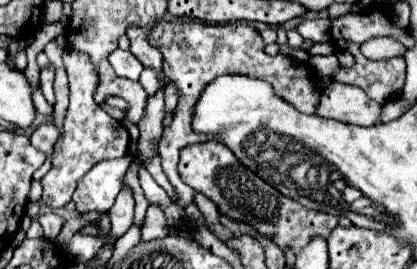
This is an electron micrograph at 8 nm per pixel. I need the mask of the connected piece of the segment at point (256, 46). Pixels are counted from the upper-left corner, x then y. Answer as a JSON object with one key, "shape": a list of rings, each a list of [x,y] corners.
{"shape":[[[160,20],[160,24],[154,24],[154,28],[148,30],[148,42],[162,52],[164,74],[180,90],[178,106],[174,110],[174,120],[168,128],[164,128],[164,134],[160,138],[160,158],[162,158],[162,170],[168,176],[168,180],[172,182],[172,186],[176,188],[178,206],[182,206],[182,208],[192,204],[192,198],[196,192],[188,184],[184,184],[178,176],[176,166],[178,166],[180,150],[186,148],[188,144],[216,140],[216,136],[200,136],[198,132],[192,132],[192,112],[194,112],[196,100],[200,98],[200,92],[214,78],[218,78],[222,74],[242,74],[242,76],[258,78],[258,80],[268,82],[274,88],[274,92],[282,100],[292,104],[298,112],[314,114],[314,110],[318,106],[320,90],[316,88],[316,82],[314,82],[314,70],[308,64],[296,62],[282,54],[268,56],[264,52],[264,42],[262,42],[258,30],[254,30],[245,22],[208,26],[208,24],[200,24],[200,22],[183,23],[176,20],[174,22]]]}

